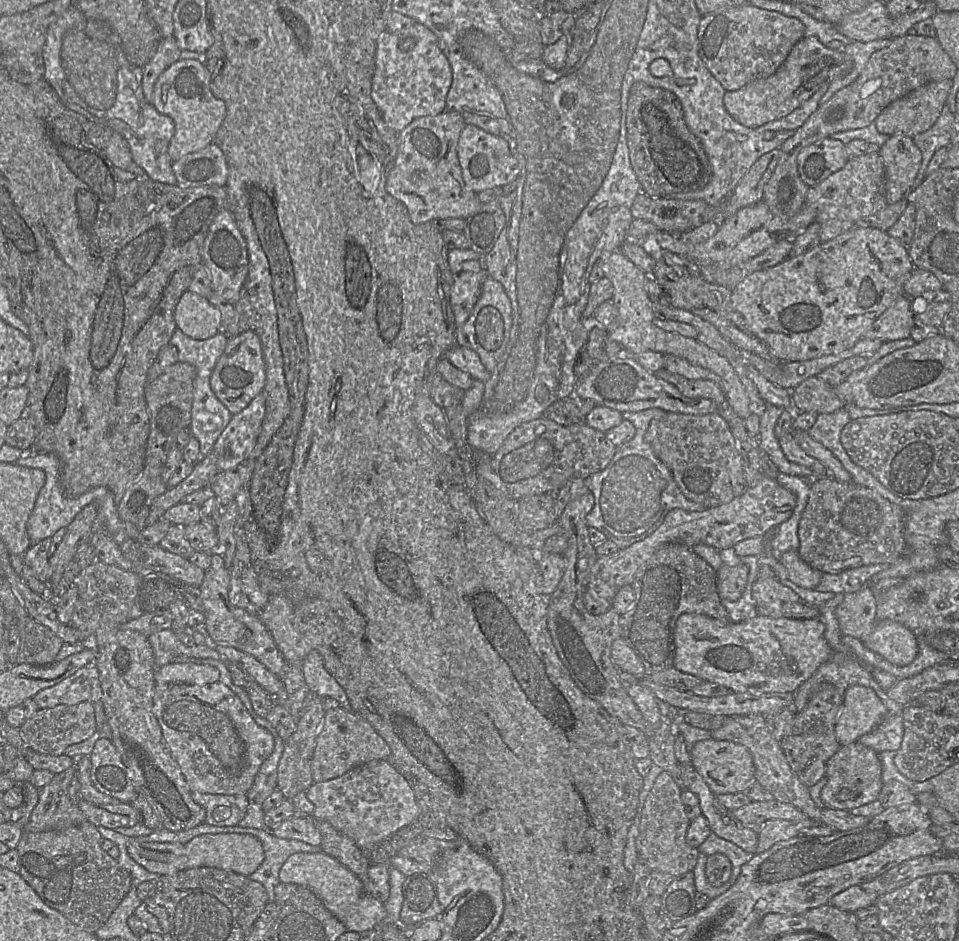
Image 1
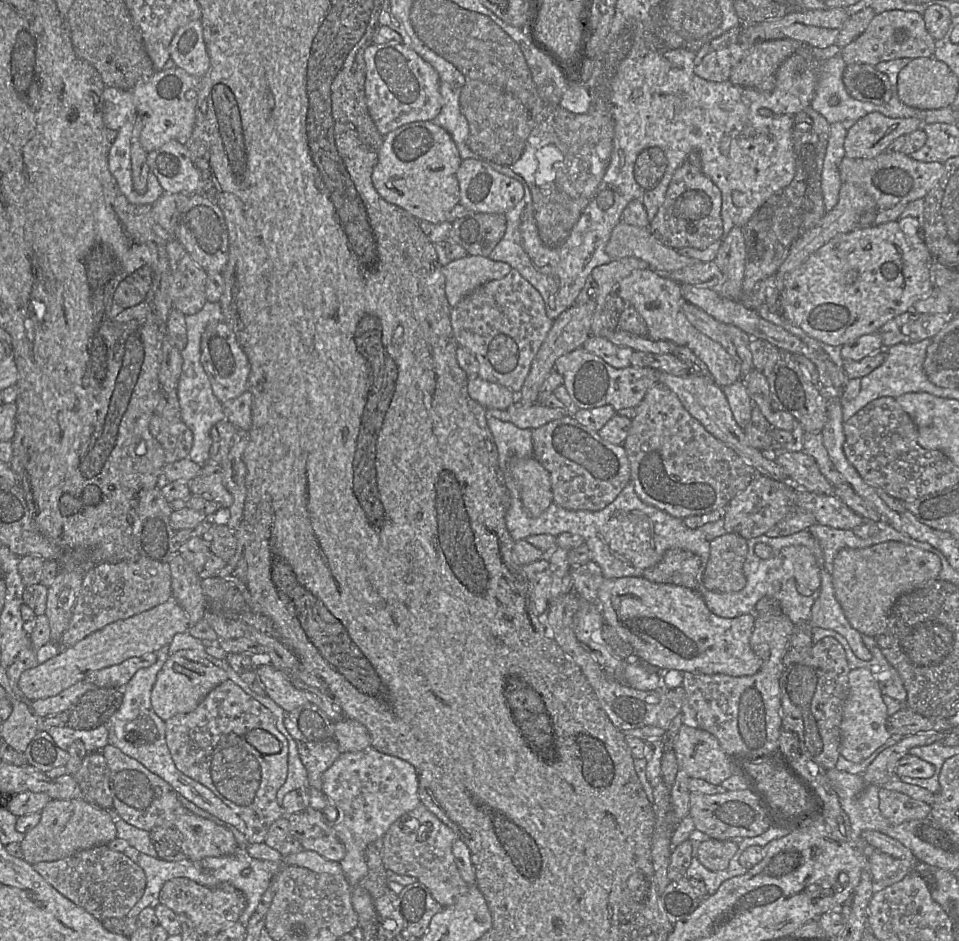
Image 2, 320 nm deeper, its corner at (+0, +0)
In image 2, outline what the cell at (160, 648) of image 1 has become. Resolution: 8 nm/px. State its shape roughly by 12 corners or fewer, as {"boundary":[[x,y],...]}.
{"boundary":[[169,648],[138,670],[110,717],[108,744],[200,809],[245,833],[210,789],[180,772],[151,704]]}

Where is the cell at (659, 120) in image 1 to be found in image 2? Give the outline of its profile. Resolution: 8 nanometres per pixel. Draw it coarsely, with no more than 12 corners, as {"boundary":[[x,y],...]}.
{"boundary":[[657,146],[643,150],[634,175],[644,190],[654,189],[667,167]]}

